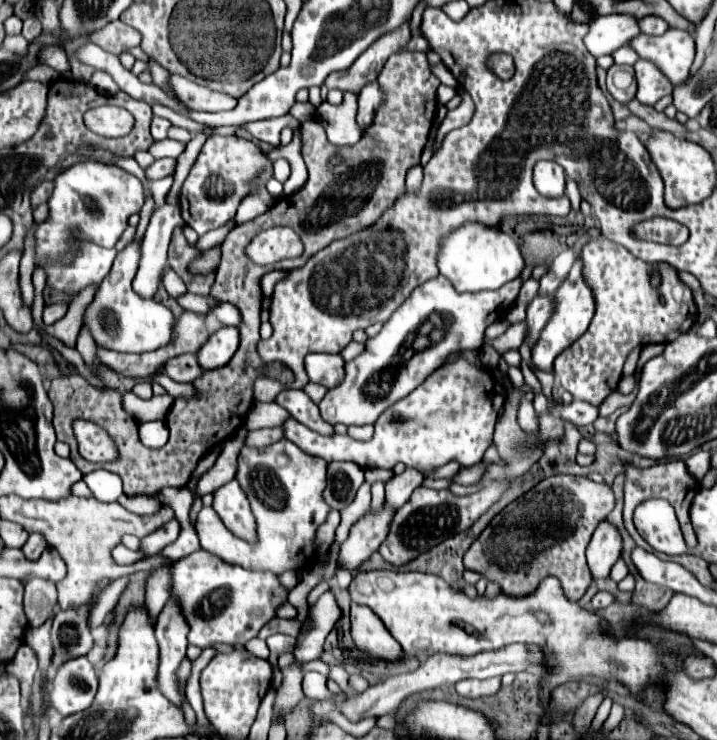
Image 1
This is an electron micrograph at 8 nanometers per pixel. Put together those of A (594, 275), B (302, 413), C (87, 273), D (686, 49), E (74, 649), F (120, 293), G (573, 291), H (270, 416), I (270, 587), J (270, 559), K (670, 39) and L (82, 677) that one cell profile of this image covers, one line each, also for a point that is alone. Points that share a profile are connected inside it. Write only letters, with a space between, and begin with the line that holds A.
A
B
C
D K
E
F
G
H
I
J
L

